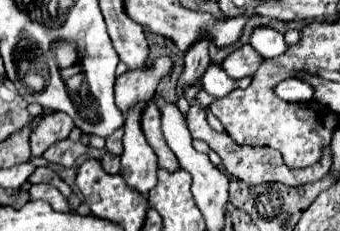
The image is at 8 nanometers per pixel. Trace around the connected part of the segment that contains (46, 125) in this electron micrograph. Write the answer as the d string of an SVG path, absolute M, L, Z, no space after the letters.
M51 113L45 115L43 121L31 131L31 155L43 155L51 145L69 137L73 129L73 119L67 113Z

